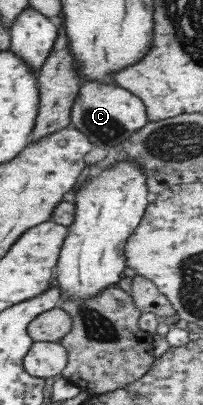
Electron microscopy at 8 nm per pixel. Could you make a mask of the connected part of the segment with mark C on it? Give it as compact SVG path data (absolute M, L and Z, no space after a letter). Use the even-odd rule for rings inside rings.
M83 80L79 84L69 115L71 127L87 137L92 145L107 145L113 148L146 125L148 120L145 113L143 102L127 93L126 89L95 83L95 80Z

